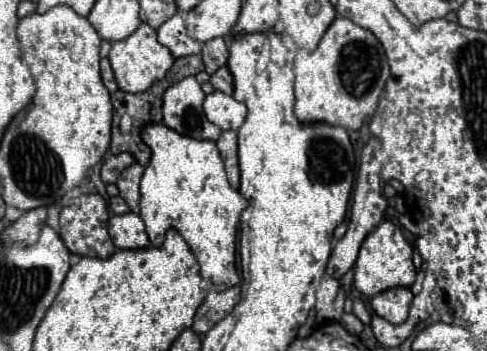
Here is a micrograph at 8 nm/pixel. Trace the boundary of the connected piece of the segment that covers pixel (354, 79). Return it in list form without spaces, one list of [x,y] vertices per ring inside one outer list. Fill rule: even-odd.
[[[337,16],[313,54],[299,48],[295,56],[295,116],[301,122],[327,122],[345,130],[359,130],[379,104],[383,86],[391,76],[381,42],[373,32],[349,18]]]

